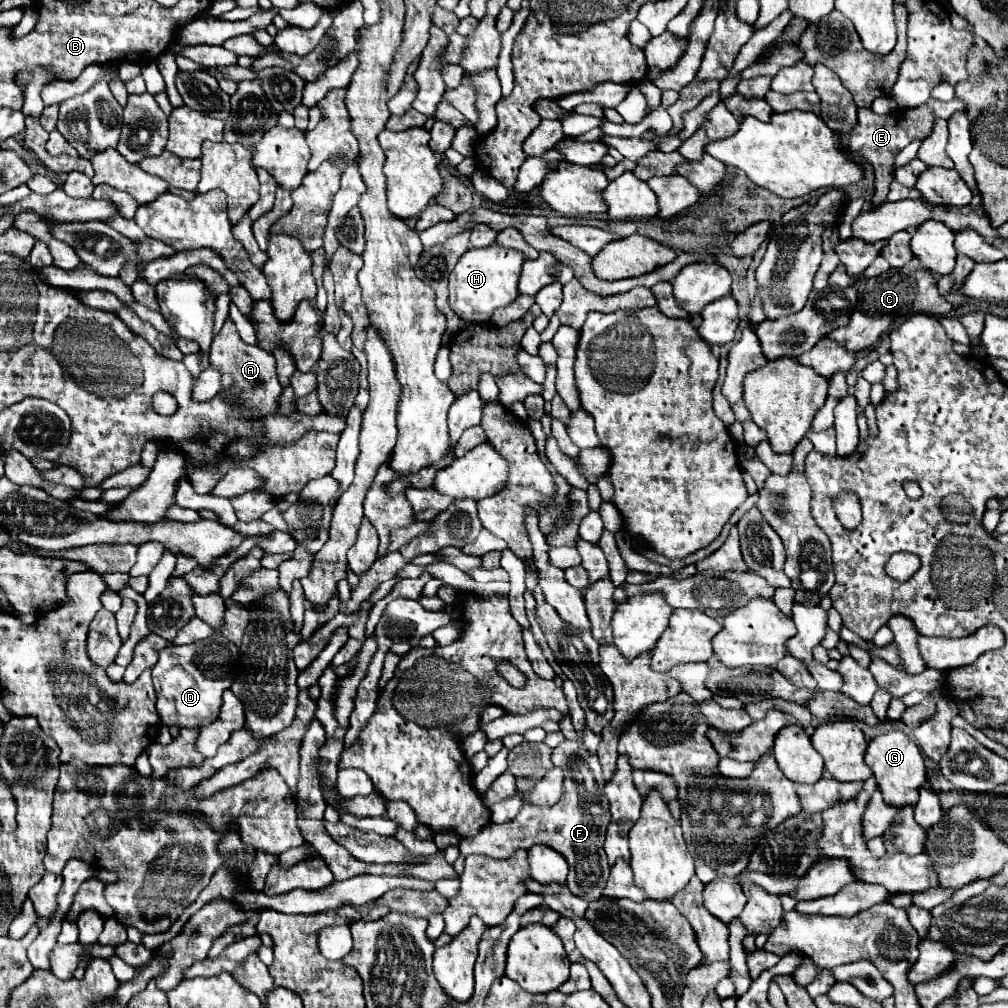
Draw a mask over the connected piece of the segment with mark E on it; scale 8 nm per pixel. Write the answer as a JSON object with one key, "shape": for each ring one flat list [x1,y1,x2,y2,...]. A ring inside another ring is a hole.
{"shape":[[954,98,952,102,940,102,940,100,928,100,918,108,910,108,910,110,900,110,896,114,888,114,888,116,878,116,874,114,870,108,860,108,858,110,858,124,854,126,854,130,850,132,850,152,860,154,864,160,868,160,874,166,874,174,876,174,876,182,874,182,874,198,872,204,880,206,886,202,888,190,890,190,890,182,892,178,892,170,894,170,894,158,896,154,908,146,912,140,924,140,934,126,936,118,944,118,948,120,950,114,958,112,958,110,968,110,968,106,960,100]]}

